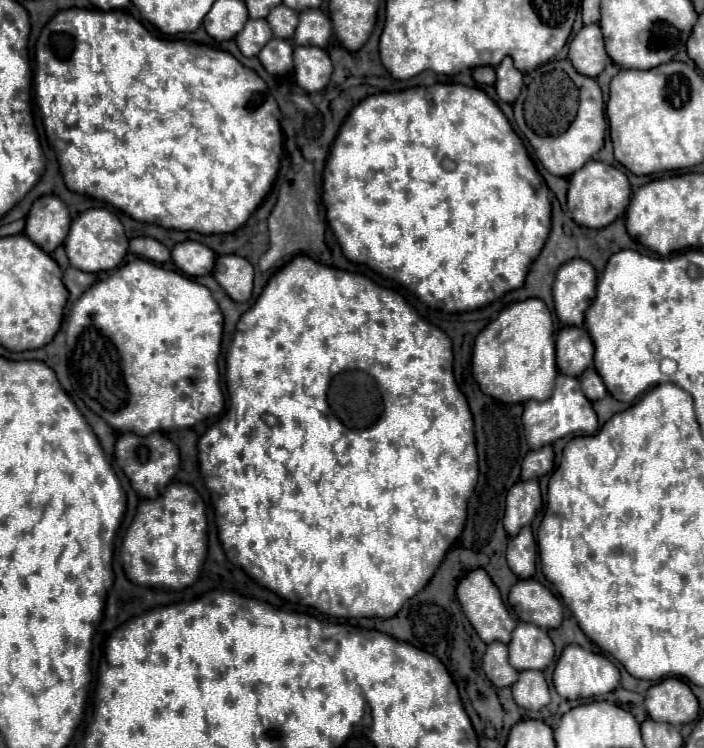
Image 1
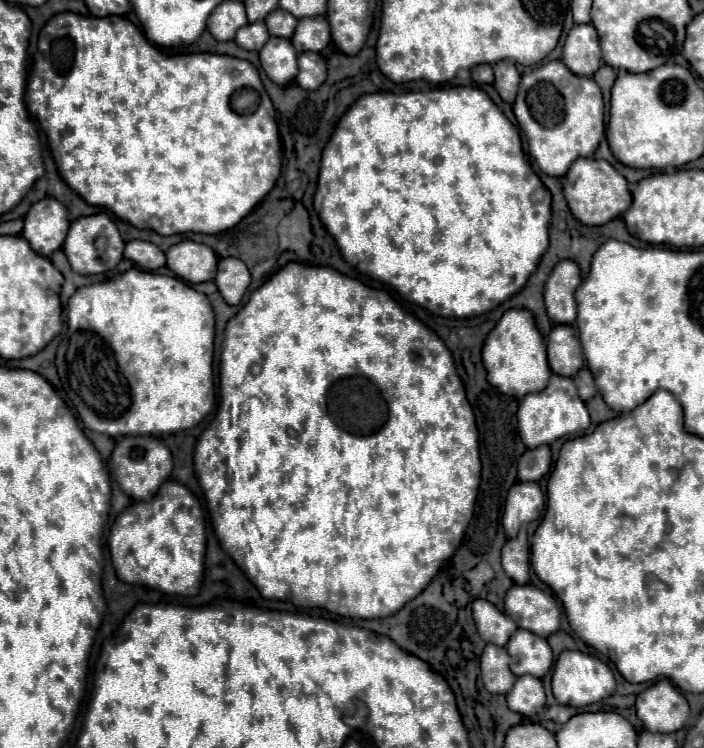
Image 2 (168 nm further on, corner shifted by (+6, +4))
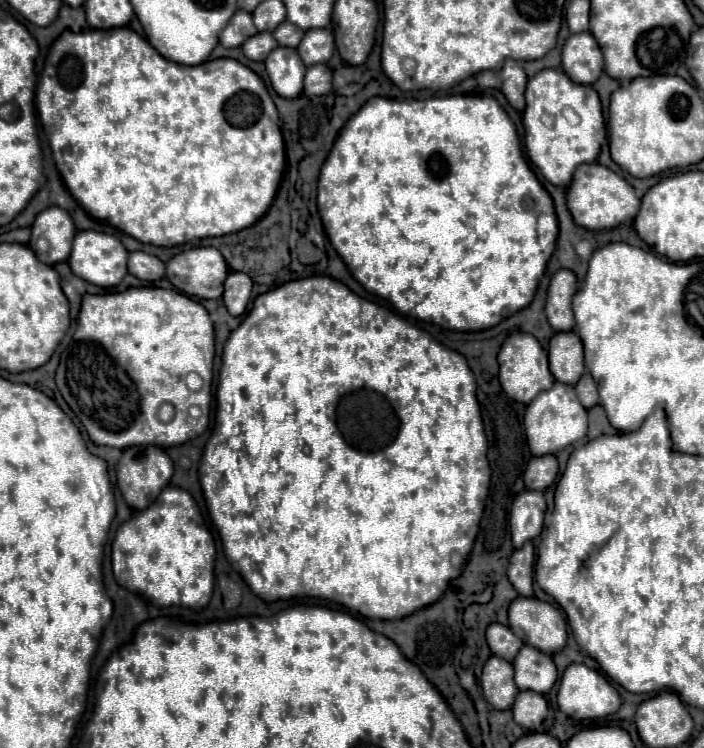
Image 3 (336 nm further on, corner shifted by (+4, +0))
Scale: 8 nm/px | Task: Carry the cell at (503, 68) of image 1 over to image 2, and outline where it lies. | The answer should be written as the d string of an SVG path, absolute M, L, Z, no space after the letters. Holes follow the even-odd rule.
M502 60L502 62L494 64L492 68L494 68L494 76L496 76L494 88L498 90L498 94L502 96L504 102L514 104L518 84L520 84L520 72L516 70L516 64L510 60Z

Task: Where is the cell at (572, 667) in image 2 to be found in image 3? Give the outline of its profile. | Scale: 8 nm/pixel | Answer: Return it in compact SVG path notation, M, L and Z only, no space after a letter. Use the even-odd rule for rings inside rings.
M570 664L558 686L560 710L576 720L602 718L620 708L622 700L612 684L584 664Z

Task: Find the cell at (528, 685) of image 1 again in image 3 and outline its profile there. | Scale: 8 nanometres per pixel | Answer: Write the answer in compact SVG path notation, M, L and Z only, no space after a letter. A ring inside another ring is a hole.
M522 690L516 696L516 702L512 706L512 714L514 714L514 720L518 724L522 724L522 728L534 732L542 726L542 720L548 714L548 704L542 694L532 692L532 690Z

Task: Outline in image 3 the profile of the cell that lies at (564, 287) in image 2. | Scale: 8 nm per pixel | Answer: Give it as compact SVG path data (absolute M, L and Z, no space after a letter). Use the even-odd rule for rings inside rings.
M558 270L552 276L552 282L548 286L546 316L550 326L558 332L568 332L574 328L572 296L576 288L578 288L578 280L572 270Z

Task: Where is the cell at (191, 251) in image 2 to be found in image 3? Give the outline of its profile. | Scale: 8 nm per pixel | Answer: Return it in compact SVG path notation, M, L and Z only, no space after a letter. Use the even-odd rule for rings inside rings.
M212 246L184 250L166 264L168 280L182 294L196 298L220 298L226 274L224 256Z

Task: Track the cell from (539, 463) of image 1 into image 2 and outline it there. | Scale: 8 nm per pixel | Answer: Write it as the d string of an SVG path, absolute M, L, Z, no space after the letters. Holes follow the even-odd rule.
M548 446L526 450L518 460L518 480L538 482L542 476L548 474L550 466L552 466L552 454Z

